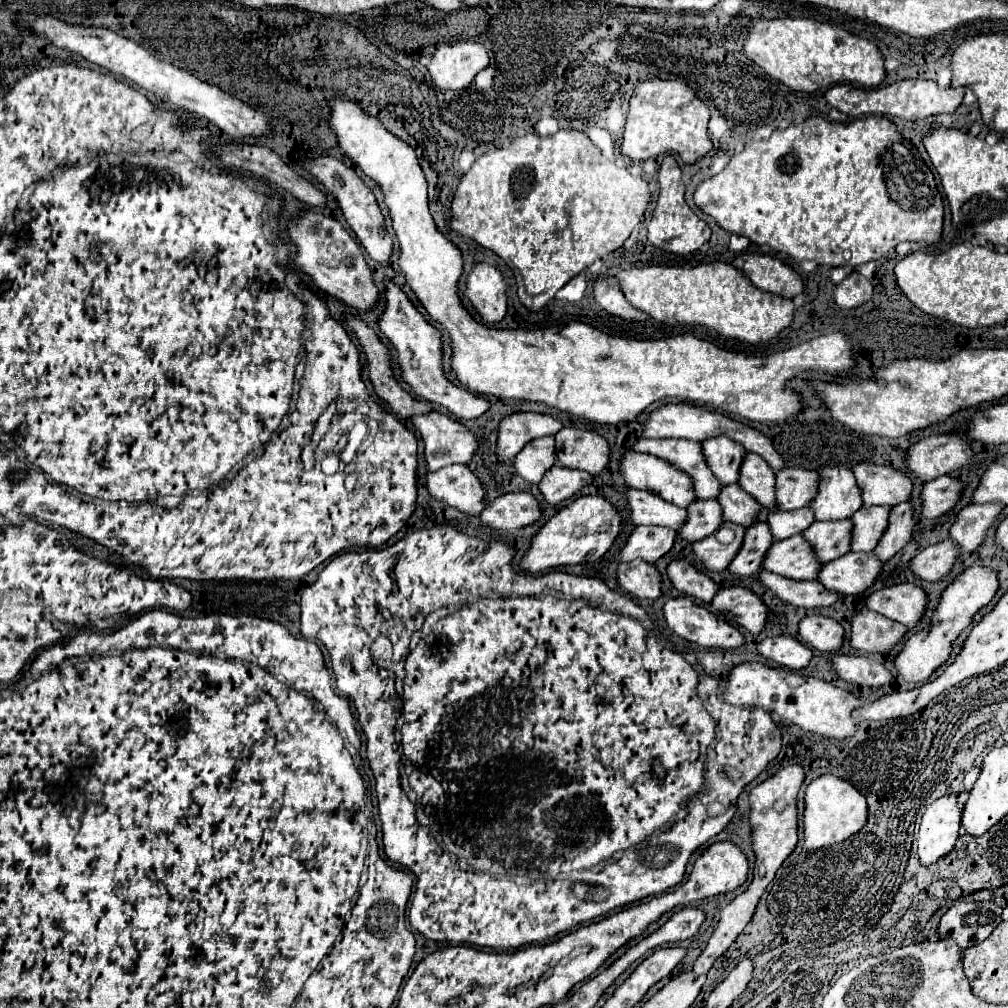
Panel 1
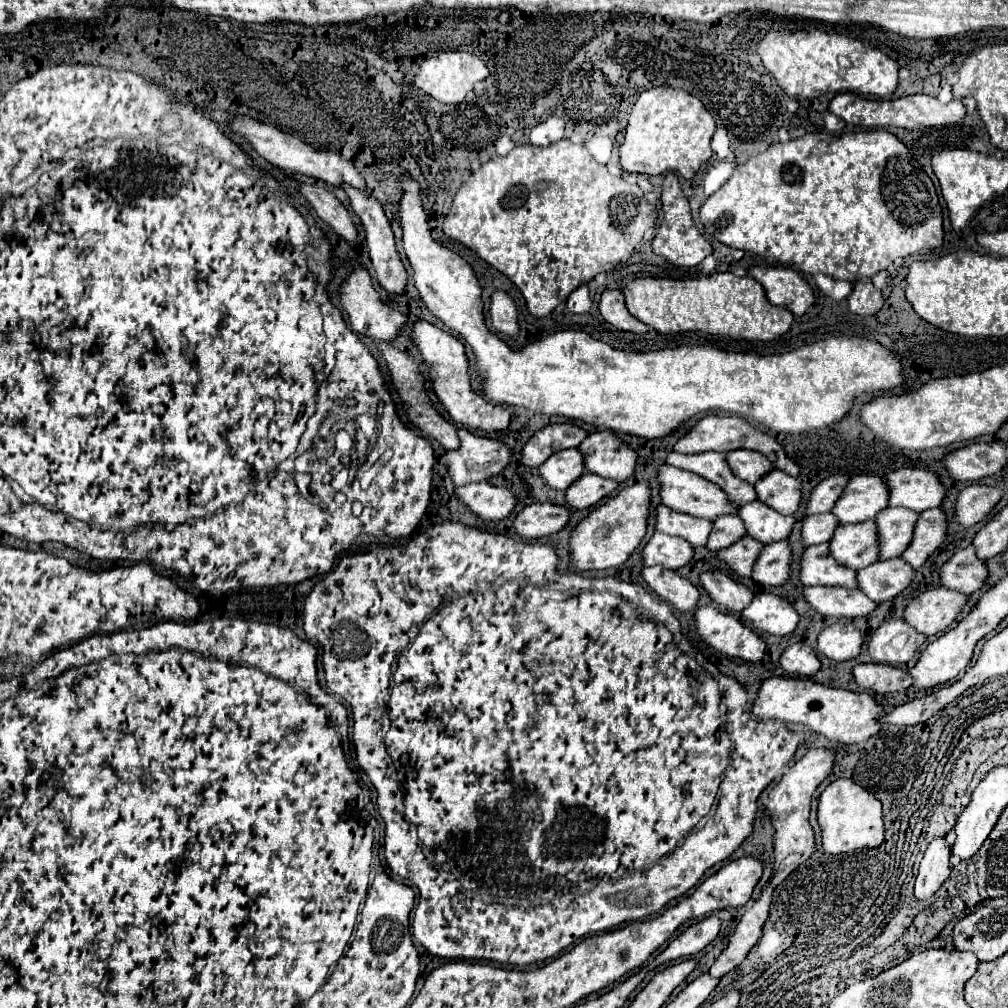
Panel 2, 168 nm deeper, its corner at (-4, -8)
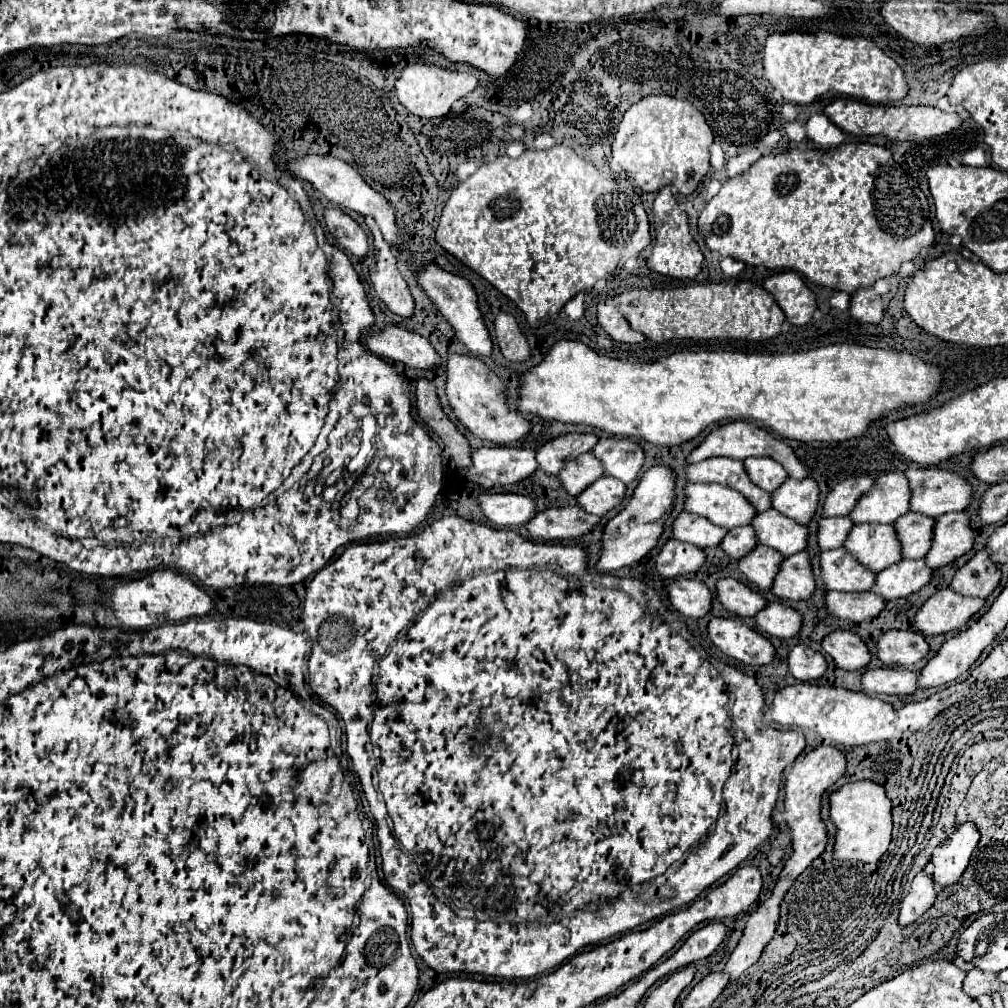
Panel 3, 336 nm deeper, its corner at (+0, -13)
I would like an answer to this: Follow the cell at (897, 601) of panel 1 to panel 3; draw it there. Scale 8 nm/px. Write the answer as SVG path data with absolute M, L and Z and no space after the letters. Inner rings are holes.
M941 589L933 597L929 597L923 607L915 615L915 627L923 635L937 635L955 631L965 625L971 615L975 615L983 607L985 599L965 597L955 593L953 589Z

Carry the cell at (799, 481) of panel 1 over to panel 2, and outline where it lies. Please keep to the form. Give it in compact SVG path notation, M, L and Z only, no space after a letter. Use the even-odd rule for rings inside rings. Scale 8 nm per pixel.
M843 474L829 476L823 482L819 482L817 488L813 488L813 492L811 492L807 514L831 512L833 504L841 498L841 492L845 490L847 482L849 482L849 476L843 476Z

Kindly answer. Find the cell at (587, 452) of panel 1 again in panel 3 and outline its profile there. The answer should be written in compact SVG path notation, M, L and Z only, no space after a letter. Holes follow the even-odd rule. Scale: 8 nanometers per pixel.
M601 437L591 449L591 455L601 461L603 473L607 477L615 477L623 483L631 483L637 477L645 459L641 447L635 441L617 437Z

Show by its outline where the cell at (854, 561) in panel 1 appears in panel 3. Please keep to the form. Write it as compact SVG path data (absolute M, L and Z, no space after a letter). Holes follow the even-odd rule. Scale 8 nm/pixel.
M903 559L879 571L875 575L875 585L871 587L871 591L881 595L885 601L891 601L919 591L929 583L929 579L931 579L931 569L925 565L923 559L919 561Z

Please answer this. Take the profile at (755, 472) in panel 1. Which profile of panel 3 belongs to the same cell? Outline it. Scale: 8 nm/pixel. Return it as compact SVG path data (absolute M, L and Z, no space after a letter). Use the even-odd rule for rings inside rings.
M787 477L787 481L771 493L773 509L803 525L807 525L807 521L813 517L817 501L819 501L819 487L811 477L801 481Z

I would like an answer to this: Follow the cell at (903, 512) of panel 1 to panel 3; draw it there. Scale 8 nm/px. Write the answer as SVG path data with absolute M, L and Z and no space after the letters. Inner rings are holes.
M945 513L935 519L933 543L923 557L927 567L937 569L961 557L973 547L973 529L965 513Z

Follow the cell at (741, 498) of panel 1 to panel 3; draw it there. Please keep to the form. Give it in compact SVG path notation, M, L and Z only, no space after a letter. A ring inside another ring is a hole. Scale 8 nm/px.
M775 509L757 513L751 521L751 527L755 529L759 543L777 549L783 557L803 551L807 545L807 527L795 523L793 519L787 519Z

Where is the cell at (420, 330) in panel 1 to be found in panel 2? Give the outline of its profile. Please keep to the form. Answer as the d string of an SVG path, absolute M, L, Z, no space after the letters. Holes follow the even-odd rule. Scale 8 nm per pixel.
M419 320L411 328L411 338L413 338L413 344L419 348L423 360L431 368L431 376L435 382L435 394L439 396L445 410L451 414L451 418L457 424L463 424L463 426L473 428L473 430L483 430L483 432L499 432L499 430L505 430L509 426L511 410L497 406L497 404L485 400L481 394L475 392L475 388L471 384L465 346L455 336L443 332L441 328L437 328L429 322Z

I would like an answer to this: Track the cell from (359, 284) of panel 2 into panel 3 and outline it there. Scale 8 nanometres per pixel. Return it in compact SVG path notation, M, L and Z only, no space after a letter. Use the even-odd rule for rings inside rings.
M385 325L381 331L369 333L365 337L365 345L371 353L401 361L409 367L431 369L441 363L439 355L423 335L407 331L399 325Z

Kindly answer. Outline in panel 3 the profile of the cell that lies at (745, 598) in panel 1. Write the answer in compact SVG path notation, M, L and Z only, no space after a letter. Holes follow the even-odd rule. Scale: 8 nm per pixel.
M771 601L755 615L755 623L769 637L789 639L795 637L801 629L801 615L799 611L781 601Z

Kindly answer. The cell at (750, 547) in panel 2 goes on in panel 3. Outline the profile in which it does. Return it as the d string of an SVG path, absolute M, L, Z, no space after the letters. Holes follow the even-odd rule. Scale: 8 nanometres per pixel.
M757 545L745 557L739 559L739 571L759 587L759 591L769 591L773 577L777 575L777 565L783 561L783 555L767 545Z

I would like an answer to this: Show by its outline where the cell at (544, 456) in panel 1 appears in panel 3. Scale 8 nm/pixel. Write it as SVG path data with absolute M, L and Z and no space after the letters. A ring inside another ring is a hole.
M583 453L577 459L567 461L557 477L569 495L577 495L583 489L587 489L593 481L597 481L601 475L603 473L601 465L597 465L597 459L591 453Z

